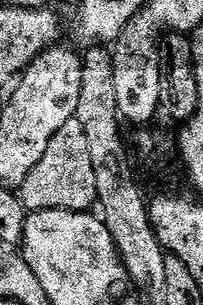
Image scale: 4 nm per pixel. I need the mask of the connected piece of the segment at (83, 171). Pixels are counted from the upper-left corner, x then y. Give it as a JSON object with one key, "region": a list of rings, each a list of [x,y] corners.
{"region":[[[70,119],[52,135],[44,157],[24,179],[20,188],[20,200],[23,206],[31,213],[48,208],[62,208],[64,211],[74,212],[93,210],[98,197],[94,192],[95,173],[90,173],[90,153],[86,153],[86,150],[85,124]]]}

